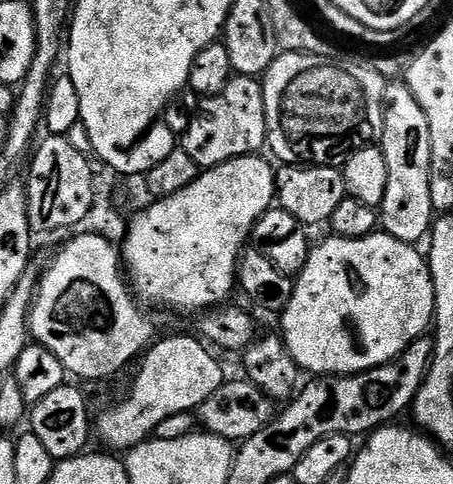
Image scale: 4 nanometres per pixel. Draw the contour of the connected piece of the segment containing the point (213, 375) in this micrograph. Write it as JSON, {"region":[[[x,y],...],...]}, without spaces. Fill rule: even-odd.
{"region":[[[192,337],[156,340],[142,354],[135,382],[131,385],[131,394],[124,401],[109,406],[100,417],[98,414],[97,437],[108,445],[108,450],[126,451],[135,448],[142,441],[148,440],[155,428],[163,420],[169,419],[169,415],[198,410],[199,405],[205,403],[205,399],[209,399],[209,395],[213,395],[213,391],[223,385],[225,374],[214,357],[216,354],[202,340]]]}

